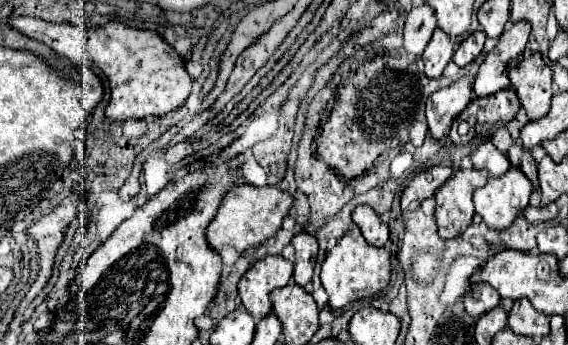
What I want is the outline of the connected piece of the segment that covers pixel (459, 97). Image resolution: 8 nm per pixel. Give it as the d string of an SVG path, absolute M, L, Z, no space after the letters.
M462 77L450 87L438 89L430 101L426 101L428 129L434 139L444 139L452 121L468 107L472 99L472 77Z

